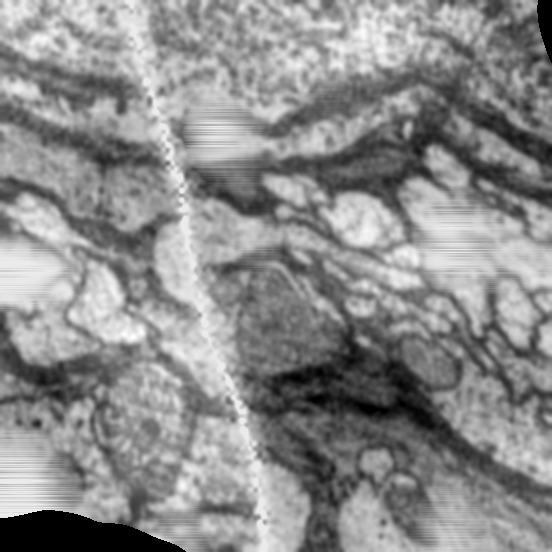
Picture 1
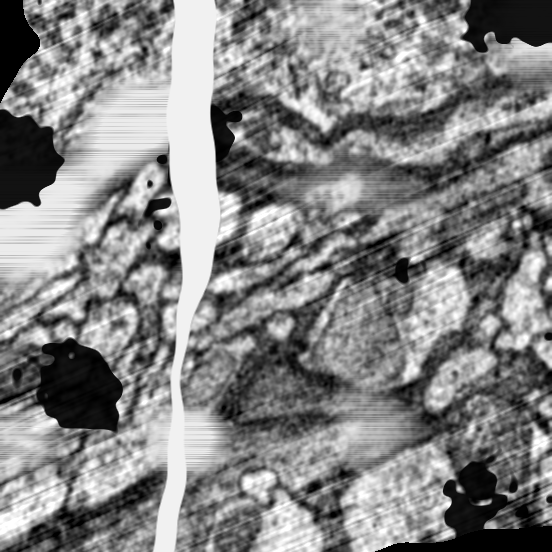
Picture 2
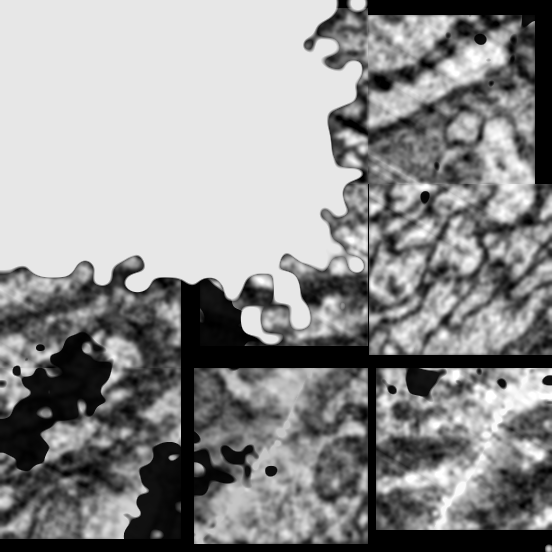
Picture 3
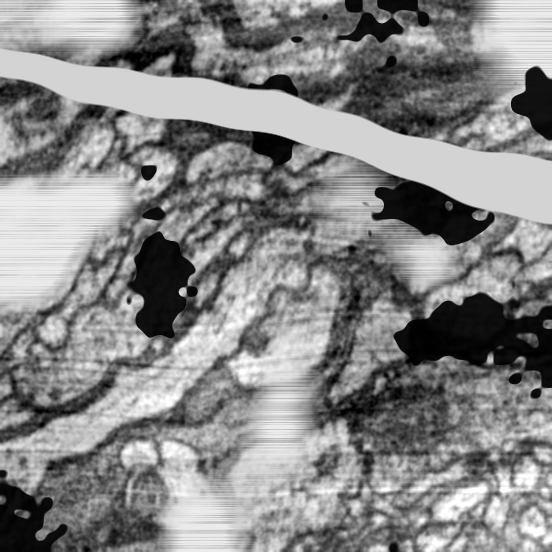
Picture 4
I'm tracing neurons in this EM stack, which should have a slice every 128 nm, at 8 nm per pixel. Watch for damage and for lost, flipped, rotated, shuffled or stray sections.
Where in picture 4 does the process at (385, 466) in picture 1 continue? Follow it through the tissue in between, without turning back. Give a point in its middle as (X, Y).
(141, 451)

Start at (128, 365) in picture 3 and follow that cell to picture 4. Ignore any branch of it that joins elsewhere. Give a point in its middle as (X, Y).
(146, 124)

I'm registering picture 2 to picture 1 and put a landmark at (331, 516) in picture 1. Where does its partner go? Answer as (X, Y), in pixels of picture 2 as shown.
(310, 537)

